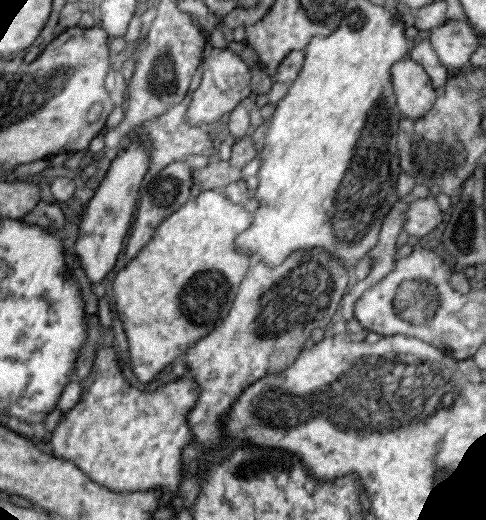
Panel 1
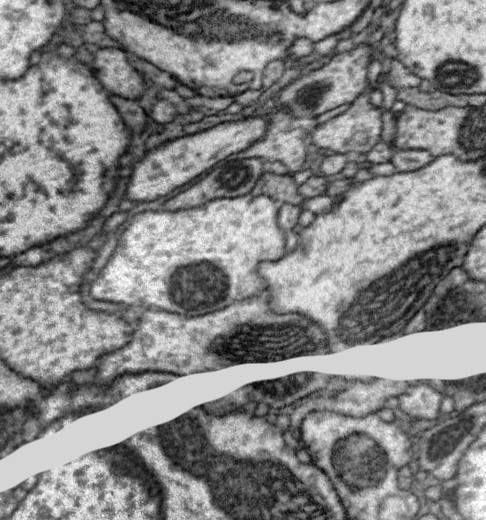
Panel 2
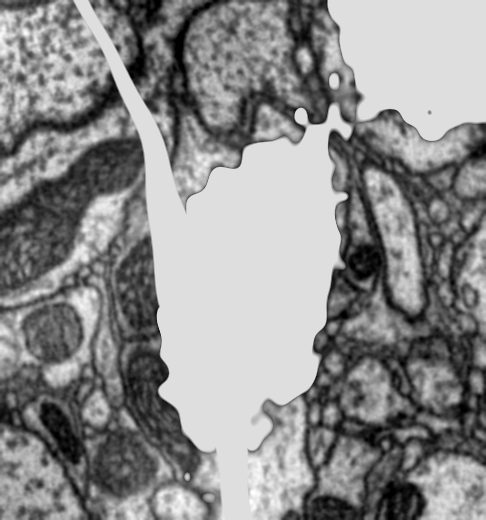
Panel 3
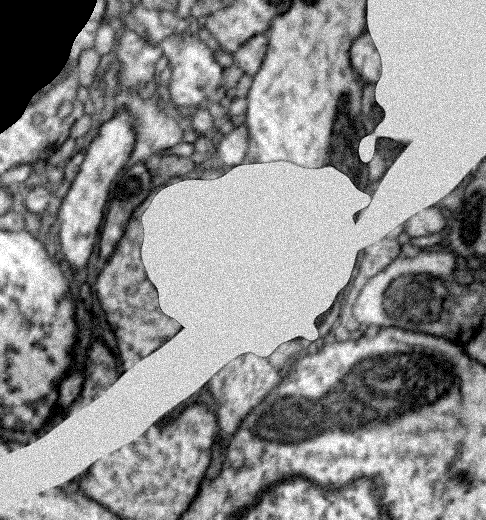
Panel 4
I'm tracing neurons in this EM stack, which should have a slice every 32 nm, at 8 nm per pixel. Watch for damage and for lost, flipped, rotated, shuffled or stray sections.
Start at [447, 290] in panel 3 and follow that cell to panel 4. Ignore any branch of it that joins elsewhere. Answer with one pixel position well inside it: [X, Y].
[79, 127]

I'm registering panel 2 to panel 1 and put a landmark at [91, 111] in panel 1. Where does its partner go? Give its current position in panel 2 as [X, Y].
[238, 76]

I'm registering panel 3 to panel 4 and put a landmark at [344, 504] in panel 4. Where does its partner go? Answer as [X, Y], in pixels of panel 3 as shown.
[17, 118]

